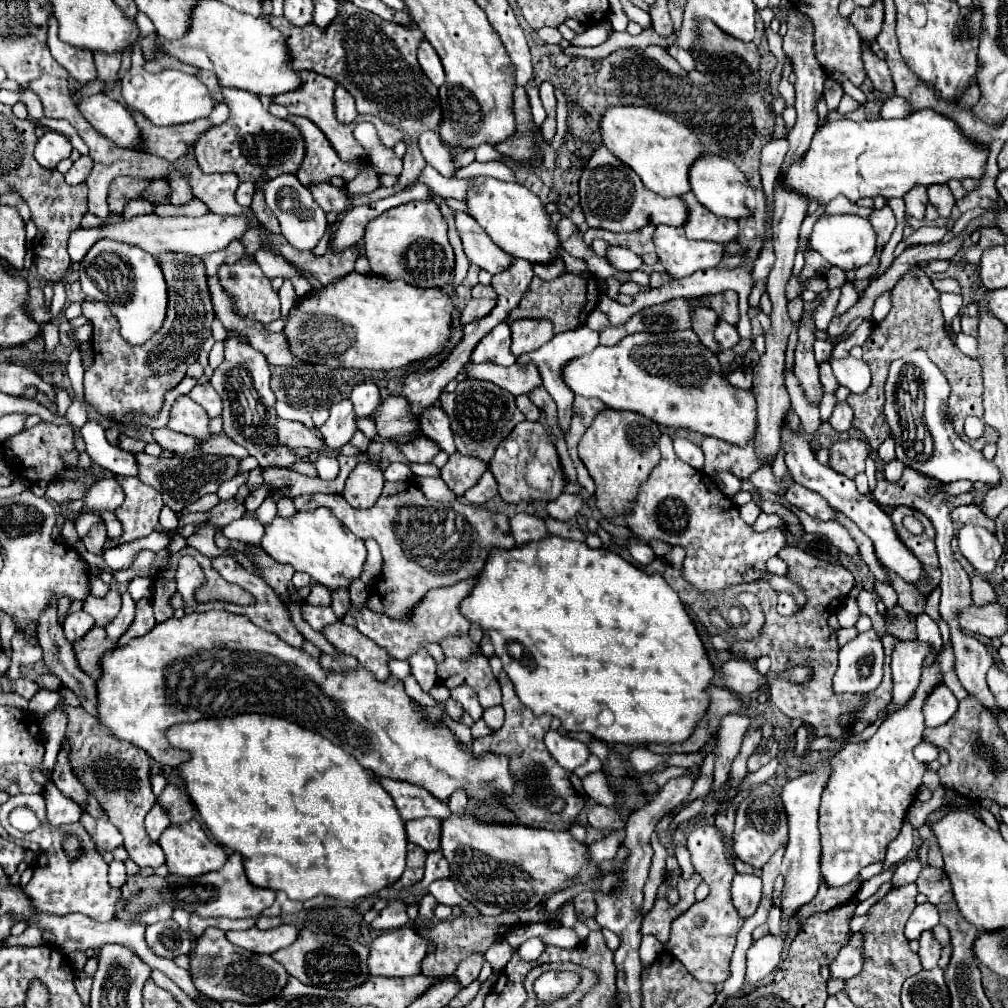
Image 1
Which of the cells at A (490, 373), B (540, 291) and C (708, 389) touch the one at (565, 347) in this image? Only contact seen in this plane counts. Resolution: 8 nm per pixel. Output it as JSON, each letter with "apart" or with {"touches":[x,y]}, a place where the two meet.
{"A":{"touches":[535,366]},"B":{"touches":[569,329]},"C":{"touches":[573,360]}}

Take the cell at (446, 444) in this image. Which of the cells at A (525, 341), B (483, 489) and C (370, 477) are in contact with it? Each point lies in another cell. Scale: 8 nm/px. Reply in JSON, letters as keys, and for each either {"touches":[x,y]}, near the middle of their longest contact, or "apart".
{"A":"apart","B":"apart","C":"apart"}

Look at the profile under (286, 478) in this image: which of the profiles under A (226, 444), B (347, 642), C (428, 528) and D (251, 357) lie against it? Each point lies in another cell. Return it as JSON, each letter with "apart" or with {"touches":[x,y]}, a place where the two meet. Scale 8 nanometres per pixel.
{"A":"apart","B":"apart","C":{"touches":[318,492]},"D":{"touches":[275,466]}}

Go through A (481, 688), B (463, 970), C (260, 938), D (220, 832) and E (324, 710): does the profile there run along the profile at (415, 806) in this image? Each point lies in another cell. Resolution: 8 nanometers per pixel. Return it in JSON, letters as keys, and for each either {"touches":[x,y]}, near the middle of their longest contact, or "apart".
{"A":"apart","B":"apart","C":"apart","D":{"touches":[390,797]},"E":{"touches":[412,783]}}

